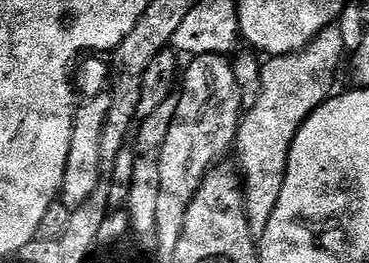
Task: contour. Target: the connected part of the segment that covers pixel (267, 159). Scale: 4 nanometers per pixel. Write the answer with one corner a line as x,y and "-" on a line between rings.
337,26
324,28
303,50
286,56
270,56
261,65
263,87
259,89
259,98
255,98
255,106
244,113
238,124
235,141
245,214
254,237
263,235
267,222
271,222
271,214
275,214
275,202
279,202
279,190
283,190
283,178
287,174
289,151
303,122
334,91
341,59
347,56
339,29

